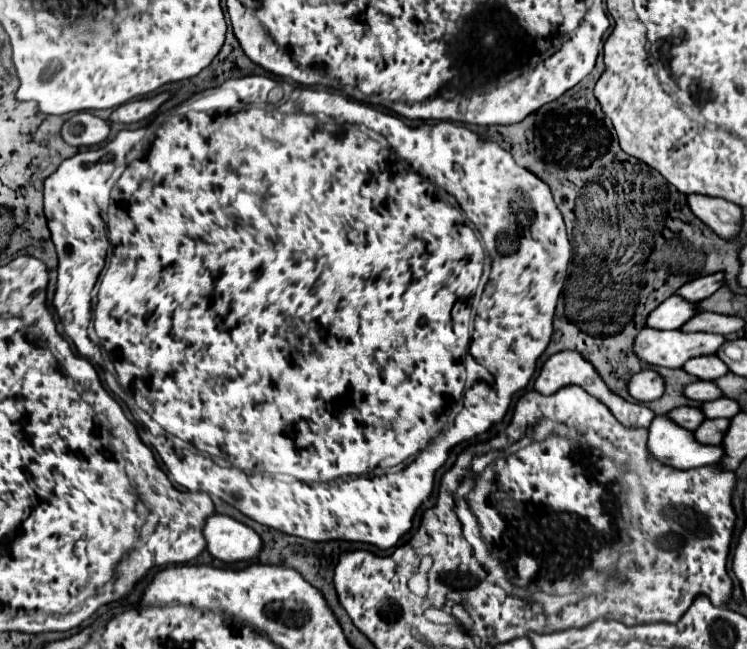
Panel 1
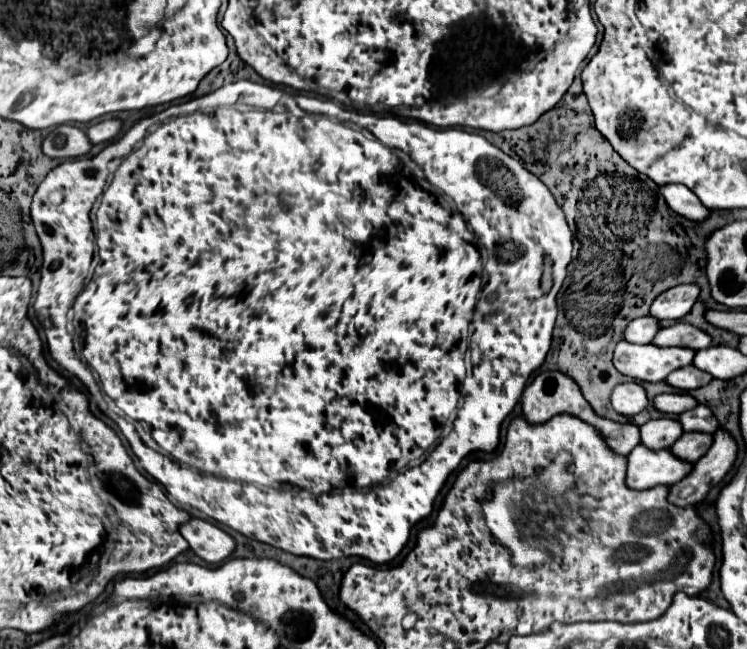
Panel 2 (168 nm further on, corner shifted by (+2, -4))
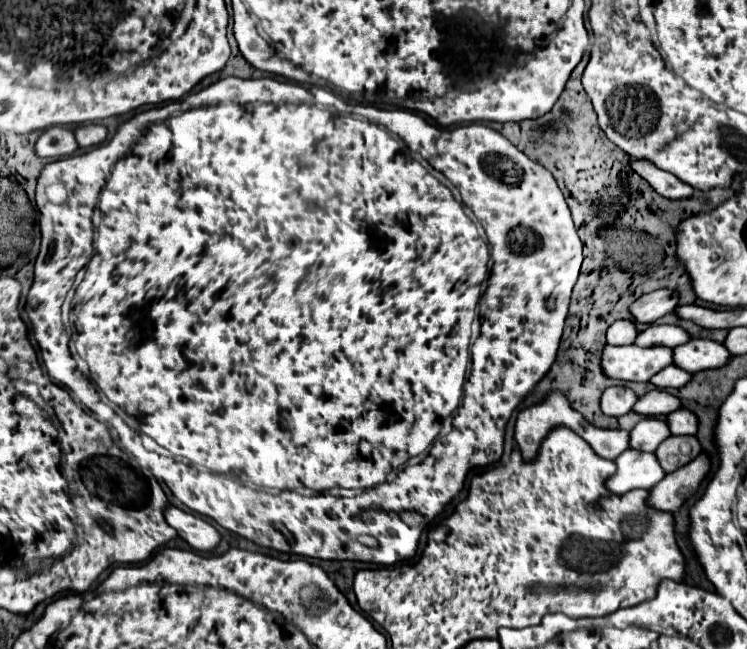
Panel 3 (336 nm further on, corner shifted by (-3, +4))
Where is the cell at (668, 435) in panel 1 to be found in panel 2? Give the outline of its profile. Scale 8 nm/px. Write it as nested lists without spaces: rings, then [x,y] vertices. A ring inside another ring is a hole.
[[[641,444],[627,456],[627,486],[633,490],[647,490],[657,484],[671,486],[685,478],[693,466],[675,458],[669,450],[647,450]]]

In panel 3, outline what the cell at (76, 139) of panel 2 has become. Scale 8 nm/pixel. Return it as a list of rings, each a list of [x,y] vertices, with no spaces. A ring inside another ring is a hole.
[[[52,126],[44,130],[36,142],[36,154],[42,158],[70,156],[76,150],[78,150],[78,140],[74,136],[74,130],[70,130],[68,126]]]

